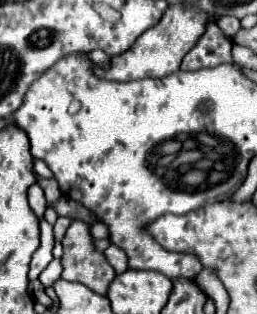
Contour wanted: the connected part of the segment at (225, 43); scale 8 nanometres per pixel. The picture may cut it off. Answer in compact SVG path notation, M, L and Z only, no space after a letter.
M208 23L206 33L198 39L194 49L186 53L182 61L182 69L194 71L194 69L204 69L204 67L218 67L224 63L234 65L232 45L234 43L226 39L224 31L216 23Z

